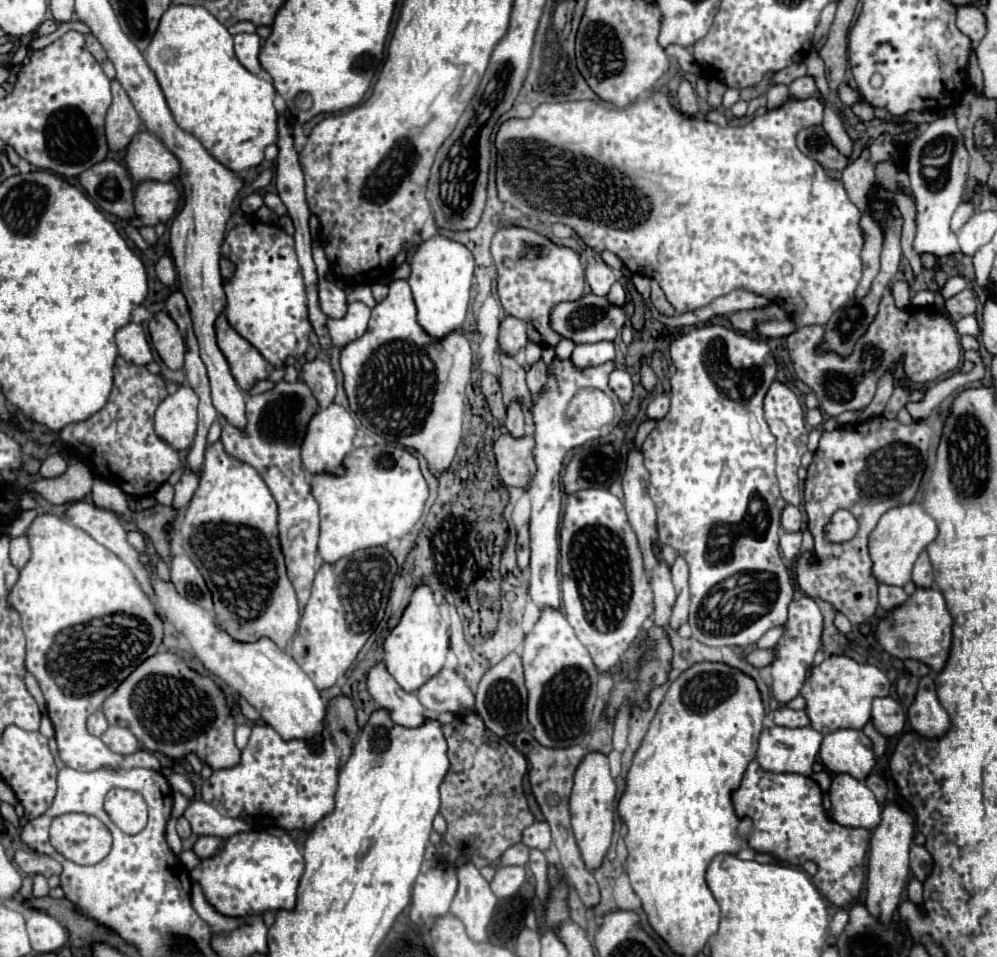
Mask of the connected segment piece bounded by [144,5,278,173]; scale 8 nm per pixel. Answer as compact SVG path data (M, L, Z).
M170 5L158 23L144 59L164 91L174 121L184 131L198 137L210 155L236 173L262 163L264 149L278 139L278 111L274 107L276 89L272 83L240 65L234 55L232 35L212 13L208 13L202 5Z

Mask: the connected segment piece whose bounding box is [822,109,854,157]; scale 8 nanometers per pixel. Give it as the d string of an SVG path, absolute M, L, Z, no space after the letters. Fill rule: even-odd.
M826 109L824 111L824 131L828 133L830 141L834 143L834 147L838 147L838 151L842 151L842 155L852 155L852 139L848 137L848 133L844 131L844 125L842 125L842 117L838 117L832 109Z

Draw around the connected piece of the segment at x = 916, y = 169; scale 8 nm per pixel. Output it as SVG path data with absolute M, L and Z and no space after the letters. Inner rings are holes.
M952 109L944 111L942 117L932 121L926 131L910 145L906 171L910 175L914 199L916 199L916 253L932 253L936 257L960 251L956 235L950 231L950 219L962 201L964 185L968 179L970 155L964 147L964 135L958 129L956 115Z

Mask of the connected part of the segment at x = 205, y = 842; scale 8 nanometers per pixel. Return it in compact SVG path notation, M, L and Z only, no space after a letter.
M198 837L198 841L194 843L192 851L194 851L194 855L198 859L206 859L210 855L216 855L222 845L224 845L224 841L218 839L218 837Z

